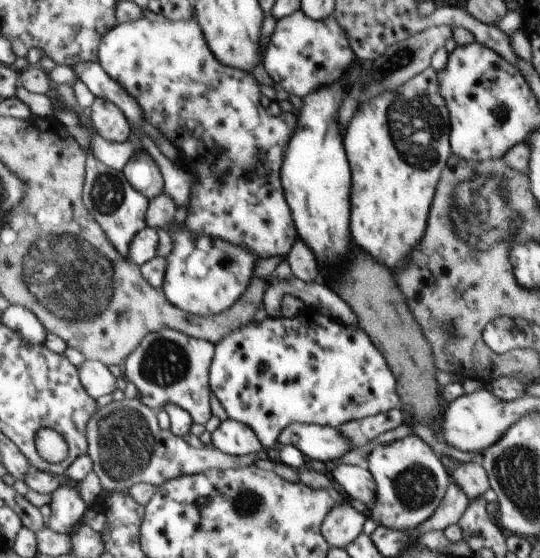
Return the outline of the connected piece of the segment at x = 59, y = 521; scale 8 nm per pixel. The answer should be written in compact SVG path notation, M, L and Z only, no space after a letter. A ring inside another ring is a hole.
M65 480L60 488L52 495L53 515L48 526L59 533L73 536L75 524L83 522L88 504L80 494L79 485Z

